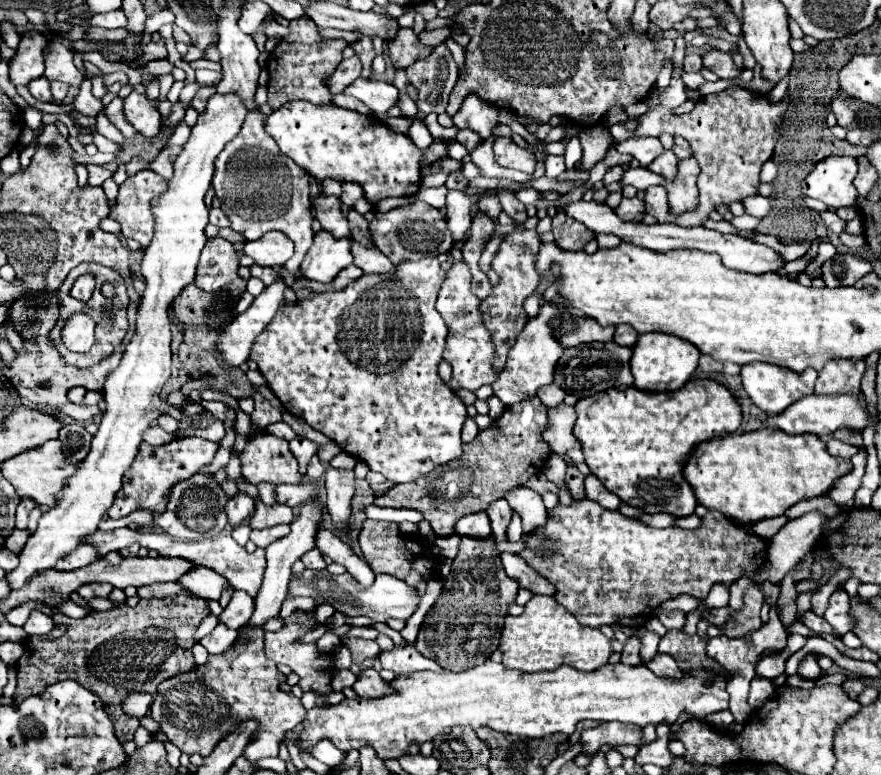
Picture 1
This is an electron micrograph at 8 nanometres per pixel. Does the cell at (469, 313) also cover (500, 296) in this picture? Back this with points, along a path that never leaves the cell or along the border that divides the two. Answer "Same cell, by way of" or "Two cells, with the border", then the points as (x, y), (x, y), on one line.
Two cells, with the border (482, 301), (480, 305), (481, 316), (483, 317), (485, 328), (488, 328), (488, 331), (492, 334), (492, 341), (496, 352), (492, 365), (498, 373)

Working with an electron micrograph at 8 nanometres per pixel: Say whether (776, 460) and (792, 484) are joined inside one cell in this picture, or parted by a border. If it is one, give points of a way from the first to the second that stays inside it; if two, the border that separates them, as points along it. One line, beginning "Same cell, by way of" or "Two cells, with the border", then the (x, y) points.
Same cell, by way of (783, 472)

